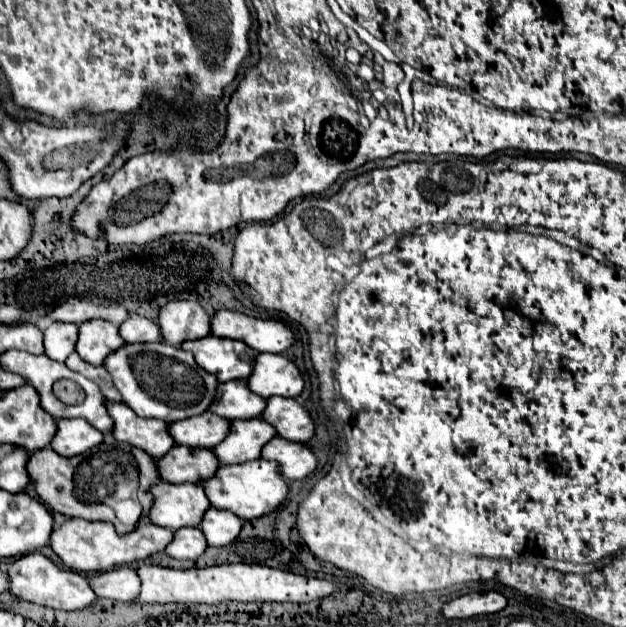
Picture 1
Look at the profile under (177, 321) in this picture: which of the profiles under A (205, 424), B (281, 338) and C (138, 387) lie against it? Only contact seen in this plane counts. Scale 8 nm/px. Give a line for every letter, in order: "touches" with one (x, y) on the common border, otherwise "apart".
A: apart
B: touches (210, 324)
C: touches (162, 336)

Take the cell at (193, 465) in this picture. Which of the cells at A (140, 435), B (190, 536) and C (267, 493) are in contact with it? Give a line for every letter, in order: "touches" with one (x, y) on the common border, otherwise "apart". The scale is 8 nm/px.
A: touches (165, 453)
B: apart
C: touches (211, 475)

